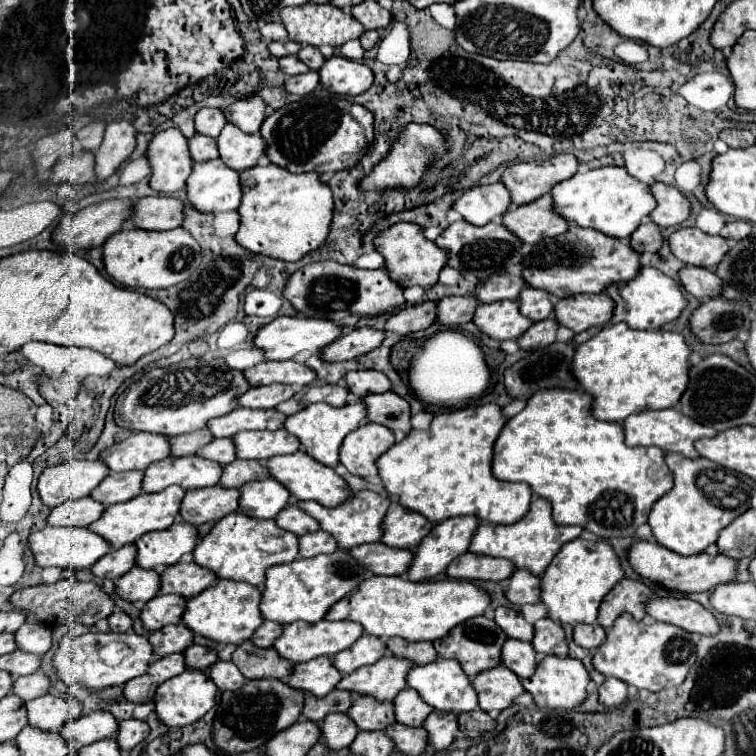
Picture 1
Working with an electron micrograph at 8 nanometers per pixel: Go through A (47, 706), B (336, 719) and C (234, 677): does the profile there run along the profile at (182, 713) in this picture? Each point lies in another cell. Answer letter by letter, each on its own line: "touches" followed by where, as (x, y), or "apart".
A: apart
B: apart
C: touches (212, 680)

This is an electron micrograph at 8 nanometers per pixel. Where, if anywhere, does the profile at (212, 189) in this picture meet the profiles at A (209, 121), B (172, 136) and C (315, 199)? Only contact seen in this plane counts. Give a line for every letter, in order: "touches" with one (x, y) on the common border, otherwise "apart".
A: apart
B: touches (191, 172)
C: touches (242, 194)

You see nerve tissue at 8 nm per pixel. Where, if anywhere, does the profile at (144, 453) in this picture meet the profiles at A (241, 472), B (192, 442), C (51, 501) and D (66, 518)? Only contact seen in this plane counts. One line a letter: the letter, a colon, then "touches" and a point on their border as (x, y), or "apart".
A: apart
B: touches (169, 446)
C: touches (104, 464)
D: apart

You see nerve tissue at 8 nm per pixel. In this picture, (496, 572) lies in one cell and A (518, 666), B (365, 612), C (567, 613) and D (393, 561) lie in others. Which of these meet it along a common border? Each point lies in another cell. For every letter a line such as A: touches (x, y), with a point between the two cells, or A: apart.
A: apart
B: touches (462, 579)
C: apart
D: apart

